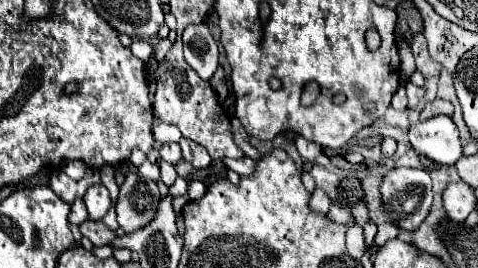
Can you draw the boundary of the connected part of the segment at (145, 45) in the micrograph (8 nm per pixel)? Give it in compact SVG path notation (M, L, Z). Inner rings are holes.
M137 38L137 40L133 40L133 44L131 44L131 52L133 52L137 58L141 58L141 60L147 62L147 58L149 58L151 52L153 52L153 48L151 48L151 44L149 44L147 40L139 42L139 38Z

